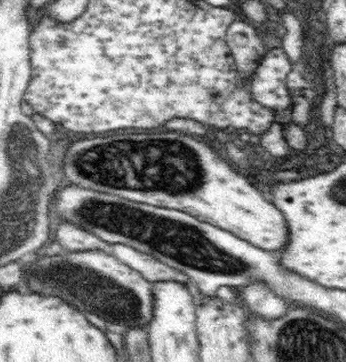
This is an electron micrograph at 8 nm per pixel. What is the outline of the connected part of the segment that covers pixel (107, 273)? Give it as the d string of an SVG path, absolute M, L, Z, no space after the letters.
M102 250L64 252L61 256L35 255L27 262L27 286L31 292L55 292L79 310L101 317L113 328L147 327L154 316L151 283L136 270Z

